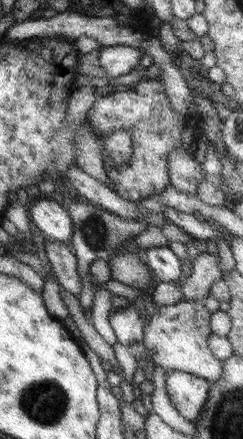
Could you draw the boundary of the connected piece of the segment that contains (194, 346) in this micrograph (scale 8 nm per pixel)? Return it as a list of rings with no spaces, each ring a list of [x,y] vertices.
[[[181,301],[167,306],[160,305],[159,312],[144,324],[143,345],[156,366],[167,372],[183,371],[215,382],[223,372],[222,362],[211,355],[208,340],[212,336],[211,312],[202,301]]]

